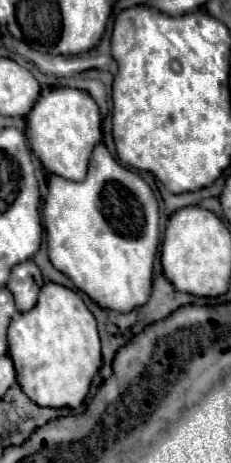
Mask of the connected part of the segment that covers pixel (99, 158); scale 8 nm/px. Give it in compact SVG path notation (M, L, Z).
M104 143L94 147L84 181L76 183L56 175L48 179L42 221L52 265L96 305L128 313L148 301L160 237L158 201L150 185L122 167Z

